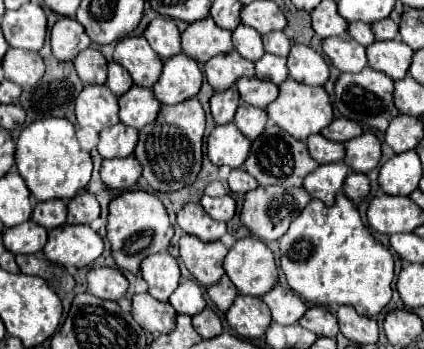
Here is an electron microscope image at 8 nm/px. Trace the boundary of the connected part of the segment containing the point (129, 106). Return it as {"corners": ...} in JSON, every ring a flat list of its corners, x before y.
{"corners":[[133,85,123,97,119,97,119,117,127,127,143,129,159,115,161,103,147,87]]}

